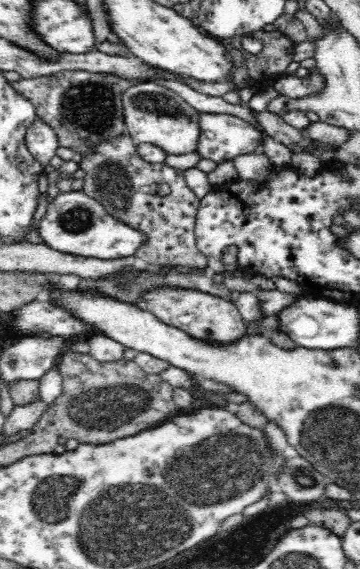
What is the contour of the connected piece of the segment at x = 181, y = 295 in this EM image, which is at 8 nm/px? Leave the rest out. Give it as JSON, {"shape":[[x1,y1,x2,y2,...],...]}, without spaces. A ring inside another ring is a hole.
{"shape":[[162,286,162,288,146,289,146,292,142,292,140,299,146,303,148,311,160,318,162,322,180,328,201,340,230,344,248,335,244,327,243,316,237,307,214,294,176,286]]}

